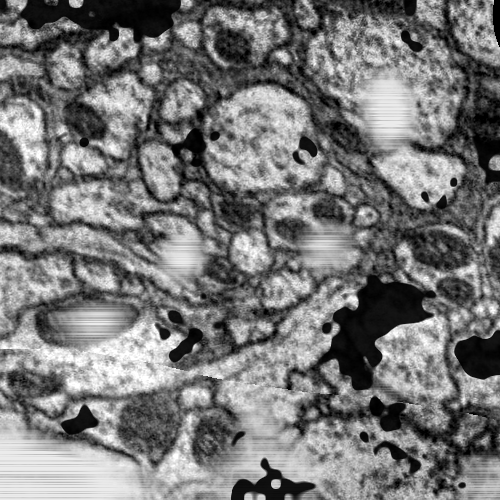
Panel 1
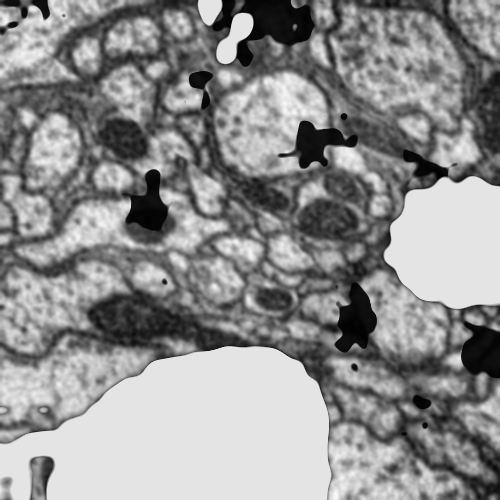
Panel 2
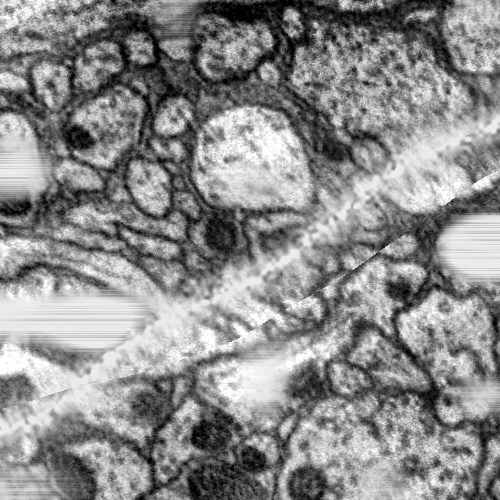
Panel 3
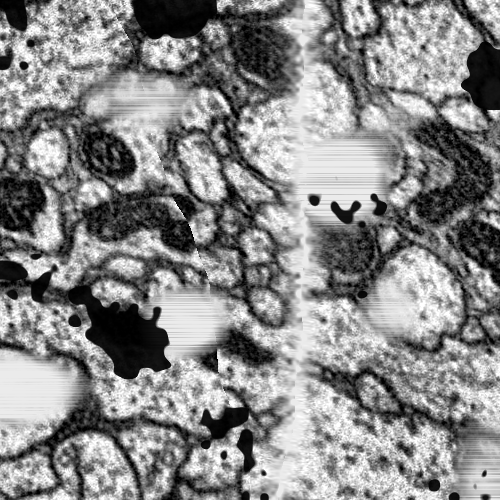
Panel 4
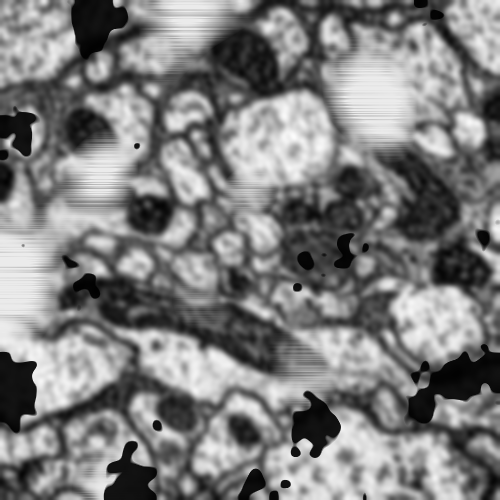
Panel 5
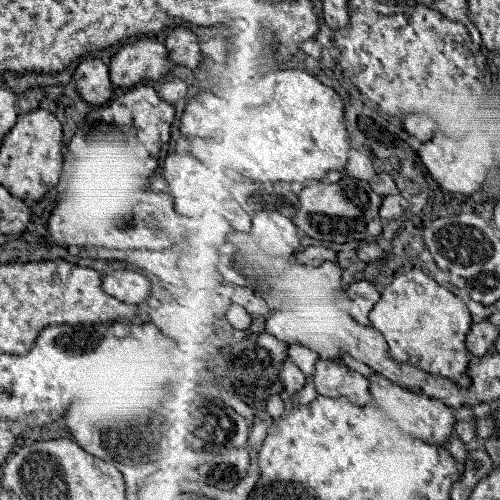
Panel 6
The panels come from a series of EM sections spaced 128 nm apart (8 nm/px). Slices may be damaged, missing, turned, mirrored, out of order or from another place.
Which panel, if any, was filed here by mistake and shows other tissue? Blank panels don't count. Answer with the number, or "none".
none

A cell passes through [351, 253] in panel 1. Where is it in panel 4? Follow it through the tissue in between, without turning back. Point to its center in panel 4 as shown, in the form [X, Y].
[389, 239]

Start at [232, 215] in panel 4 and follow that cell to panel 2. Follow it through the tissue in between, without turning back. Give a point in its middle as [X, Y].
[241, 218]

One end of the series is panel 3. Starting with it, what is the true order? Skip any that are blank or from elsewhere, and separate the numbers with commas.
3, 1, 6, 2, 5, 4

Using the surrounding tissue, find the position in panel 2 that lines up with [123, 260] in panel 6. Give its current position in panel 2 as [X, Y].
[140, 261]

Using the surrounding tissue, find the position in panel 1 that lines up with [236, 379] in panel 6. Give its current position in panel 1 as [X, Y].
[256, 393]

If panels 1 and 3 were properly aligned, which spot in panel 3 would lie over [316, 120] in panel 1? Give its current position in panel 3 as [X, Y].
[310, 136]

